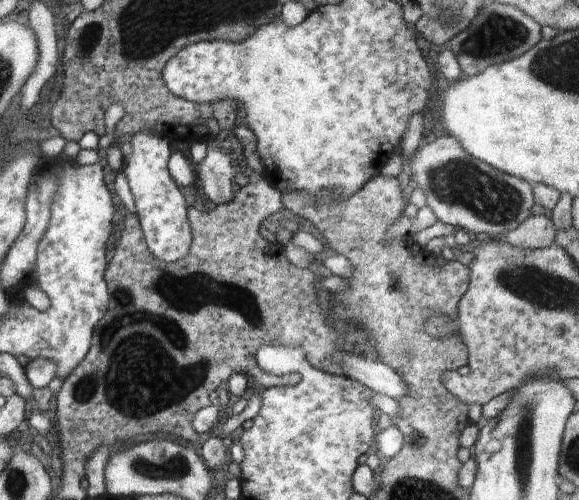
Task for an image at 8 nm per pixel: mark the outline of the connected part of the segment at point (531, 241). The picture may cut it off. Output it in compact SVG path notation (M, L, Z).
M531 214L523 224L510 230L502 239L521 250L537 250L554 246L556 234L548 214Z

